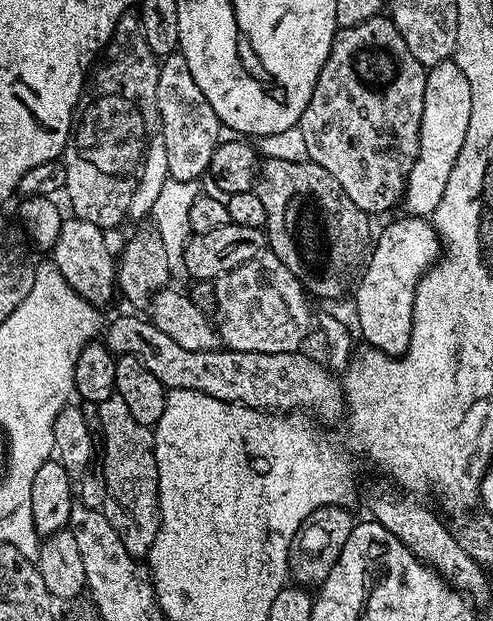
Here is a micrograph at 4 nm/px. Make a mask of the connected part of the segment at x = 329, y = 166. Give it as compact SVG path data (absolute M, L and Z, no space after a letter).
M387 15L375 16L336 33L332 49L316 79L314 94L300 119L298 133L304 139L307 159L332 175L338 186L350 194L354 206L364 212L388 212L403 201L408 175L414 170L420 149L427 77L424 64L410 54L410 46L402 42L402 34L398 34Z

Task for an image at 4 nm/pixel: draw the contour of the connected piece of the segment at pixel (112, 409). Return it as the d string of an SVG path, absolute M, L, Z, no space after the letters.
M113 394L99 404L101 418L102 441L104 440L104 468L102 474L106 478L106 502L103 506L104 517L118 530L118 538L122 538L122 546L131 556L147 557L154 546L154 538L158 538L160 529L160 495L158 494L158 462L154 454L156 437L153 429L142 422L134 422L126 402Z

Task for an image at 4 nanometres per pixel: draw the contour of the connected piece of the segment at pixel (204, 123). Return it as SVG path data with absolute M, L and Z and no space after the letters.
M165 56L159 61L159 66L156 115L158 132L166 146L166 159L170 166L168 175L180 182L199 181L200 175L203 177L208 171L217 144L221 143L220 118L214 114L214 106L206 102L206 94L198 90L198 82L194 82L194 74L190 74L190 66L184 56Z

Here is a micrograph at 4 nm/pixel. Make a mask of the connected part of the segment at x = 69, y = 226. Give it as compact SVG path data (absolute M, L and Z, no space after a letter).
M72 216L64 218L57 241L50 249L50 260L61 271L62 277L70 287L95 306L103 306L108 299L118 292L116 283L117 261L114 252L108 249L105 229L94 226L94 222L86 222L82 218Z

